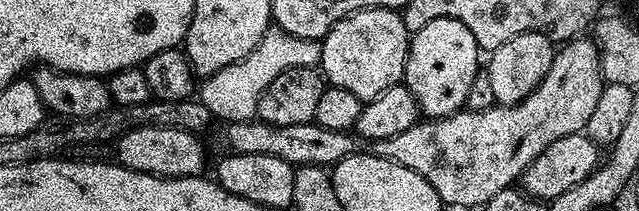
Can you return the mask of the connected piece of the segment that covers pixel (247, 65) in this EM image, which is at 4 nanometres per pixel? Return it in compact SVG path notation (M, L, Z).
M270 30L262 38L262 42L258 42L258 46L254 46L254 50L246 54L246 58L207 77L199 85L198 99L206 106L206 110L210 110L210 114L217 121L233 124L243 120L255 120L258 98L262 90L266 90L266 86L270 86L270 82L274 82L274 78L278 78L278 74L286 70L319 65L320 46L319 40L296 38L294 34Z

